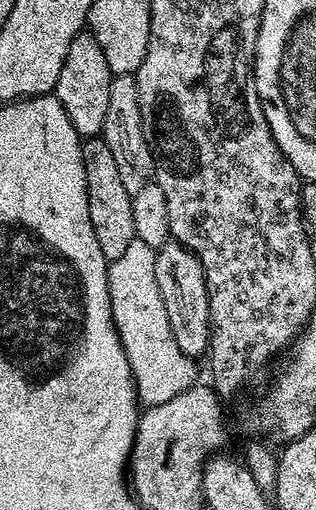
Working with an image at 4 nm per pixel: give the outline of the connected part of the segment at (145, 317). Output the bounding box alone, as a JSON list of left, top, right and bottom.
[108,238,197,407]

